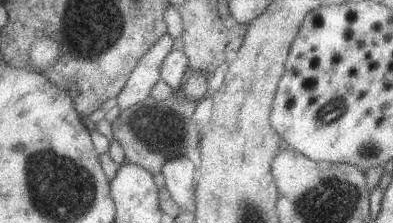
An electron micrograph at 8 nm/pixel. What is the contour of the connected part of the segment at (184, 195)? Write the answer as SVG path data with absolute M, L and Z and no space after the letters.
M186 155L166 160L161 173L165 178L165 187L176 204L186 206L194 194L192 184L196 182L196 168Z

